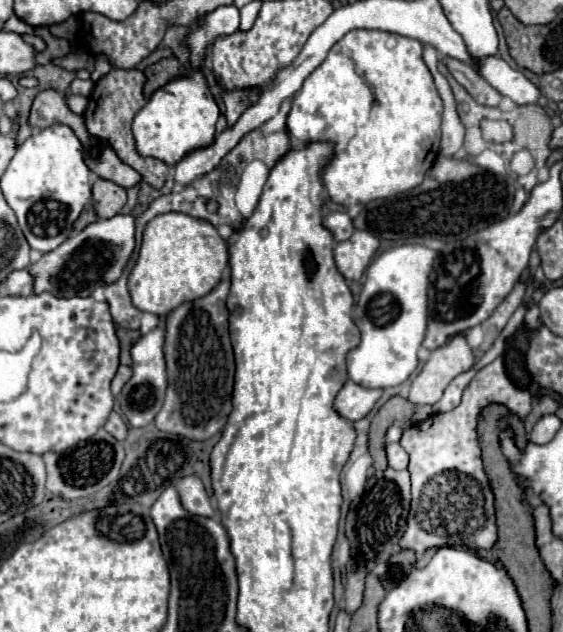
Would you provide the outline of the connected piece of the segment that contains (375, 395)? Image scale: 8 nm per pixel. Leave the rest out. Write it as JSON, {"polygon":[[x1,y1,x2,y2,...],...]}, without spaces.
{"polygon":[[346,381,340,393,336,395,334,407,344,419,358,421,370,413,370,409,380,399,380,395,382,395,382,389,358,387,354,381]]}

